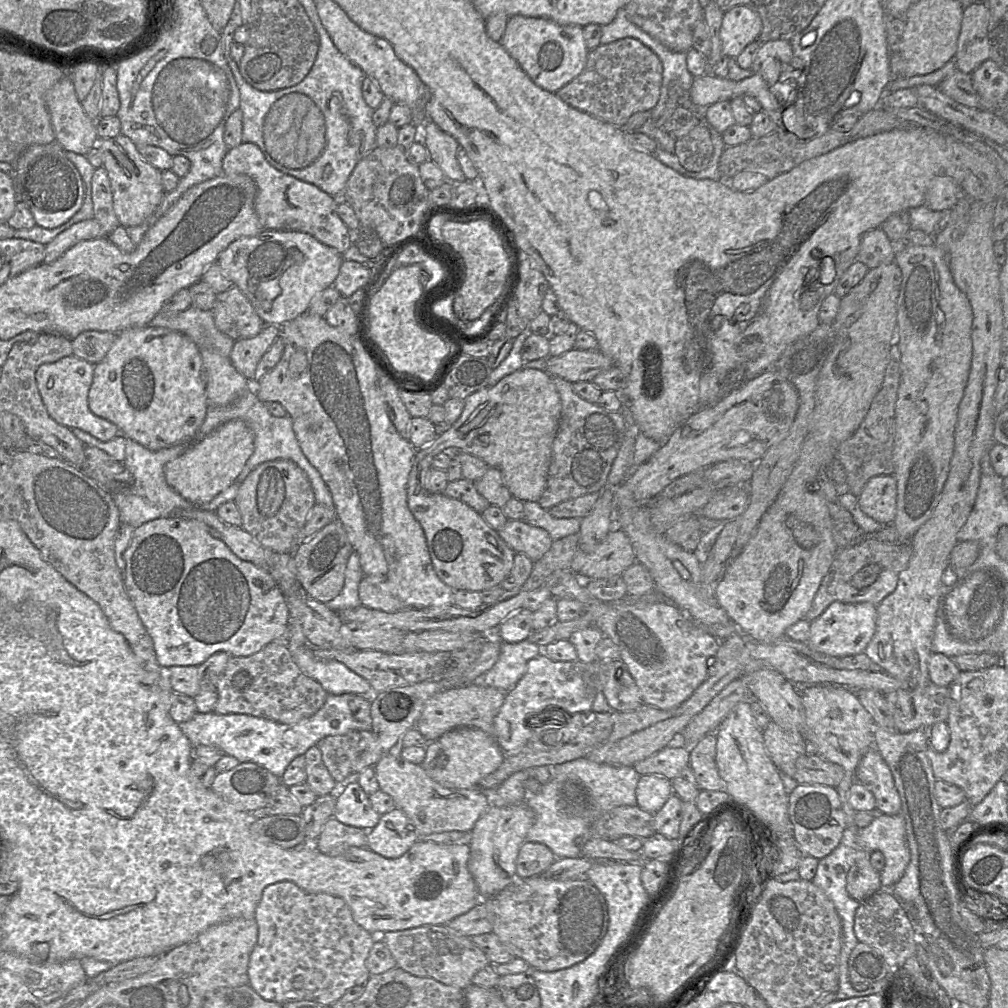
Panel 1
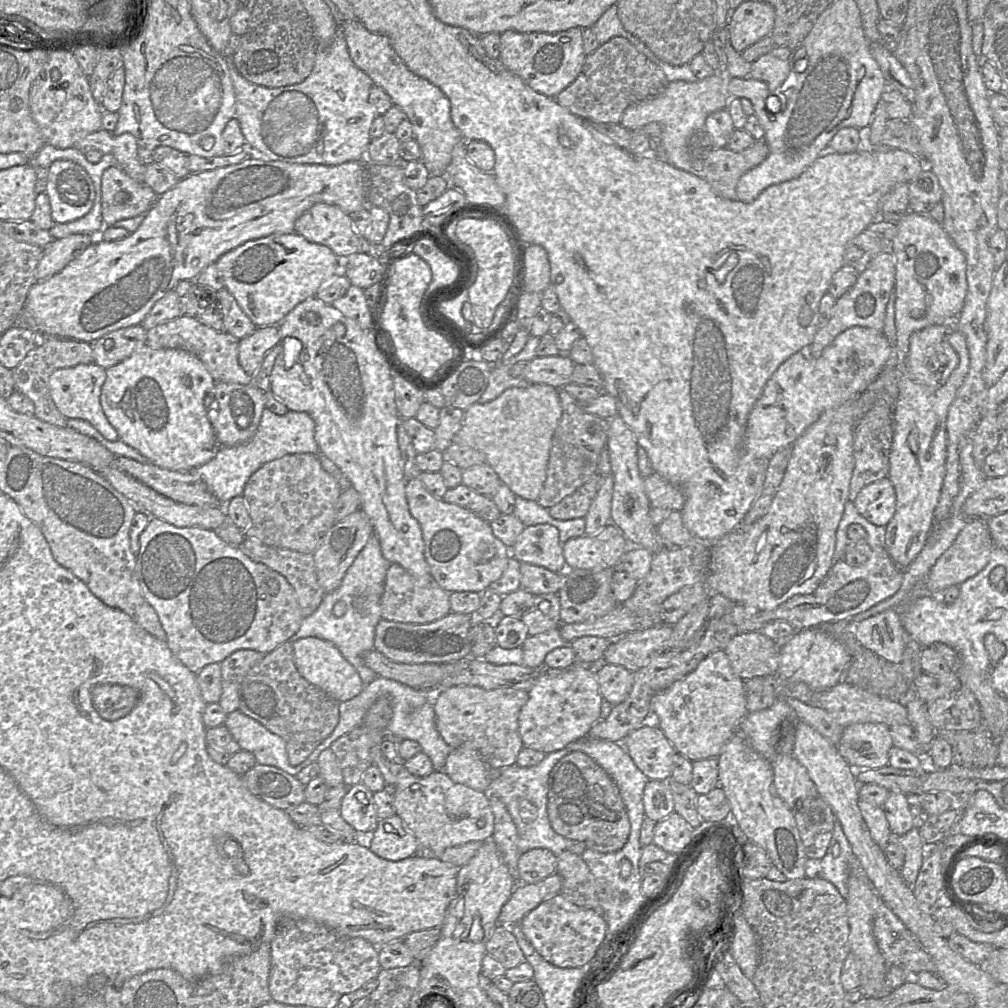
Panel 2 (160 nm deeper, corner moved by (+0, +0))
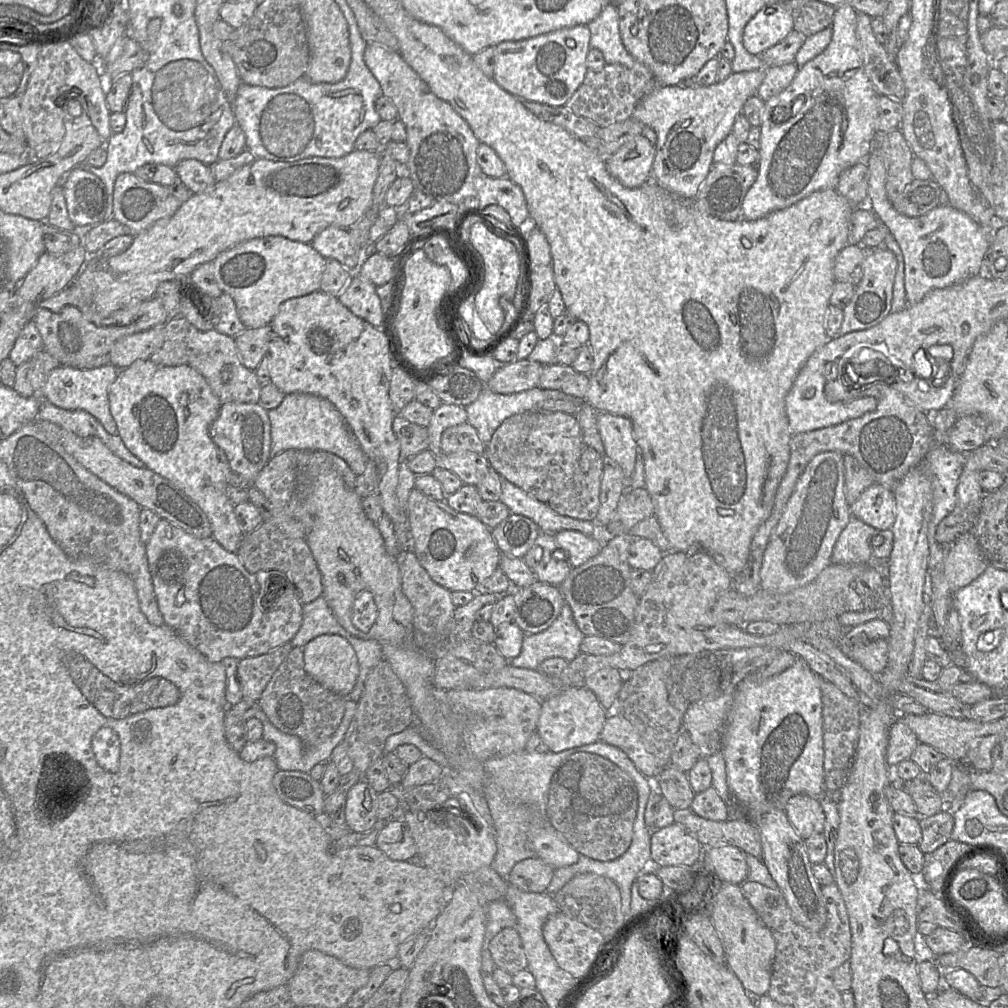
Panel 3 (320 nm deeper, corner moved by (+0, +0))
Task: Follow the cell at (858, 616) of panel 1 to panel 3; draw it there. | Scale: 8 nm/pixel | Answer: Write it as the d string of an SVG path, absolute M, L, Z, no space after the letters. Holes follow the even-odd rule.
M797 657L795 662L789 668L770 678L761 678L760 671L757 671L749 674L738 683L733 693L733 700L724 729L722 754L726 764L727 782L731 795L744 809L744 817L747 815L749 821L751 818L760 818L772 808L783 808L787 801L794 795L805 794L813 798L821 798L824 795L824 745L820 677L810 669L808 664L802 658Z

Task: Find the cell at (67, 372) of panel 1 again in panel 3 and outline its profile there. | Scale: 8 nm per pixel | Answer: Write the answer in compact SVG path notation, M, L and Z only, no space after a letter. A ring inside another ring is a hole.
M111 364L92 369L59 366L48 375L44 386L44 400L65 410L84 410L94 416L109 434L117 434L117 424L109 408L108 391L118 372L118 368Z

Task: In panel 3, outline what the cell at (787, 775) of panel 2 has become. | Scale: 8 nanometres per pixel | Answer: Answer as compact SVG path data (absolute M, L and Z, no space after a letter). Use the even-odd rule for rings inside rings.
M797 794L792 796L783 807L790 823L804 840L824 831L825 814L819 799Z

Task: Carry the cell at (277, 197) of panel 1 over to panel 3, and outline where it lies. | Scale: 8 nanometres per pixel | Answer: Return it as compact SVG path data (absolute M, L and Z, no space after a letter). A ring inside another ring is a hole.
M329 226L310 245L325 259L337 260L350 271L357 271L362 263L362 249L352 244L348 229Z

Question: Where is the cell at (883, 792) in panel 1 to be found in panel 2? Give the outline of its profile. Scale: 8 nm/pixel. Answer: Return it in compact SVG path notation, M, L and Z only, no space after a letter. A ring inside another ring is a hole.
M890 791L882 808L892 833L901 836L916 826L916 818L911 810L910 797L906 794Z

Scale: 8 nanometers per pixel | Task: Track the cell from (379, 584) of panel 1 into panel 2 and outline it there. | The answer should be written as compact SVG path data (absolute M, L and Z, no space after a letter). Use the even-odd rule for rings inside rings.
M391 563L388 568L384 591L380 600L383 619L426 624L438 620L451 612L449 594L431 578L420 578L397 563Z

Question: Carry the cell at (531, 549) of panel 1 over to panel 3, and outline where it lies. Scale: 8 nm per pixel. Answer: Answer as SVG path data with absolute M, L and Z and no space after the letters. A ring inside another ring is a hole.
M541 532L534 544L522 558L535 573L537 581L560 586L568 577L572 566L566 559L554 558L558 544L554 533Z

